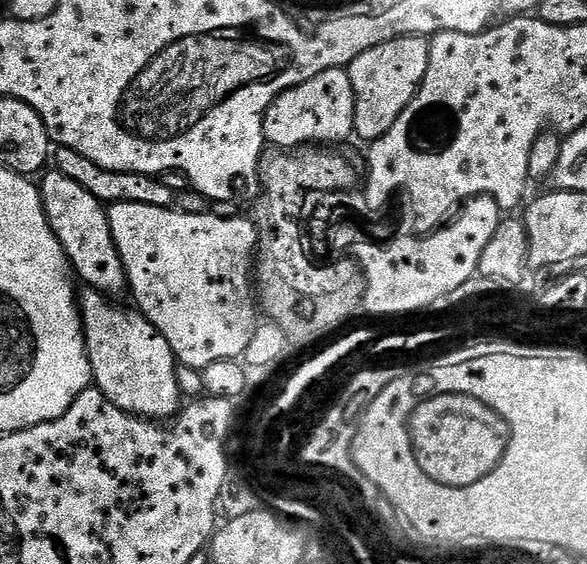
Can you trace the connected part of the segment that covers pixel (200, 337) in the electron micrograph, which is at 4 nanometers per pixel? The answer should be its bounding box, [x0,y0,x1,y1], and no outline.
[108,203,258,370]

